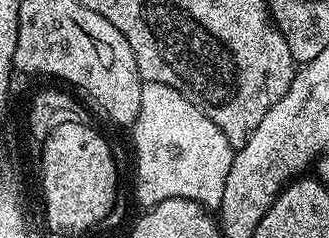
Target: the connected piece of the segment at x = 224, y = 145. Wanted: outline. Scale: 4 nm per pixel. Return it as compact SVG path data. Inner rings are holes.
M147 81L140 91L140 115L134 120L132 132L134 157L138 160L134 193L142 207L158 205L164 199L196 201L211 211L221 206L236 149L200 107L188 103L178 89Z

